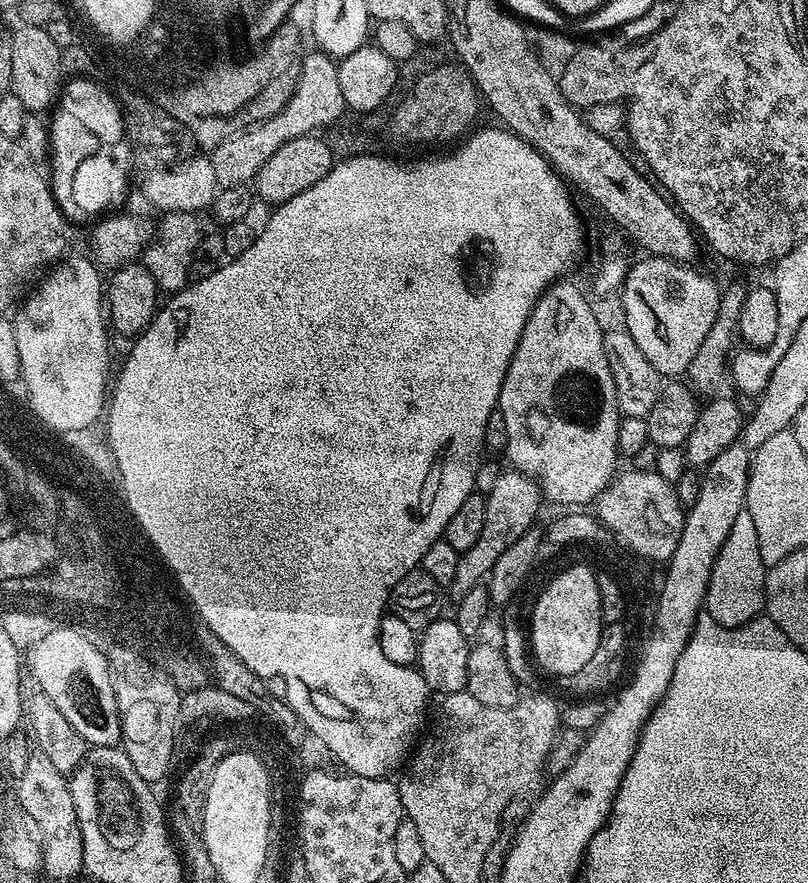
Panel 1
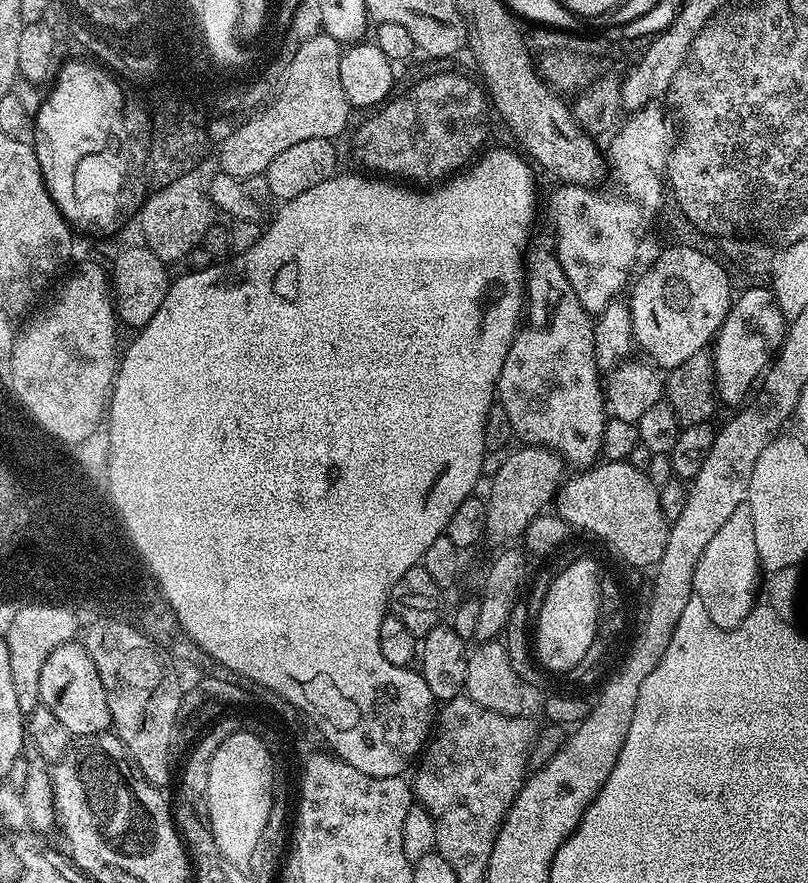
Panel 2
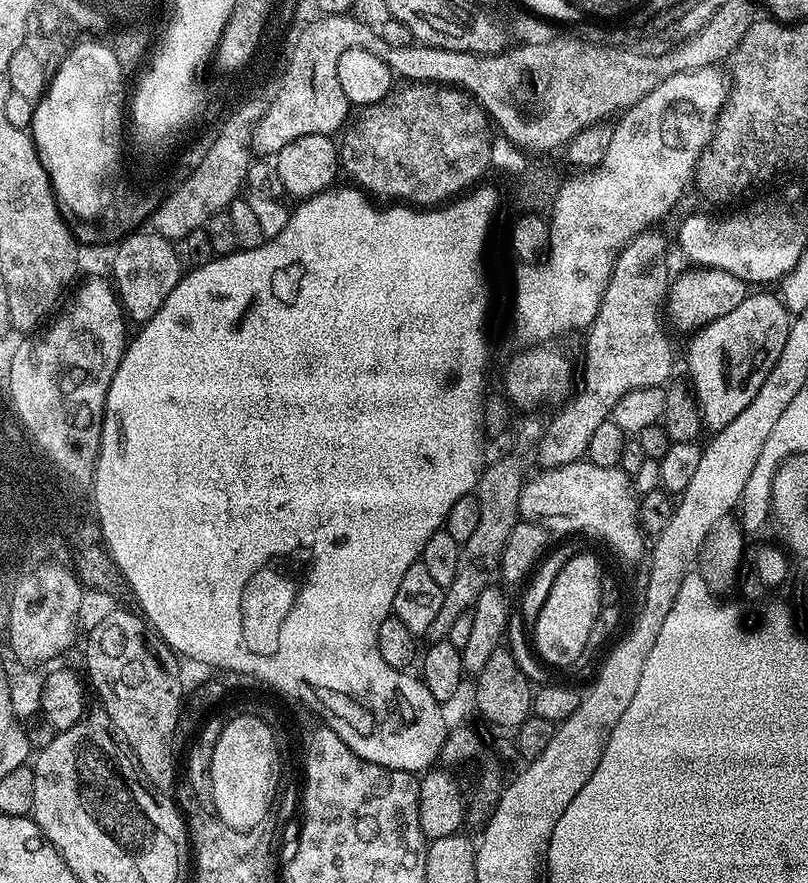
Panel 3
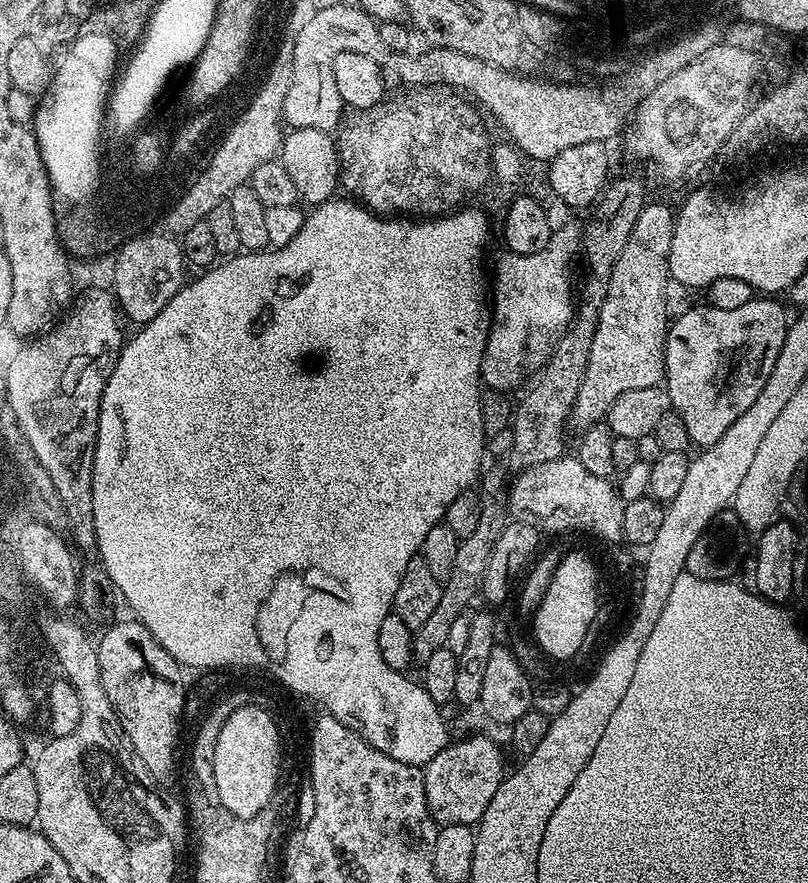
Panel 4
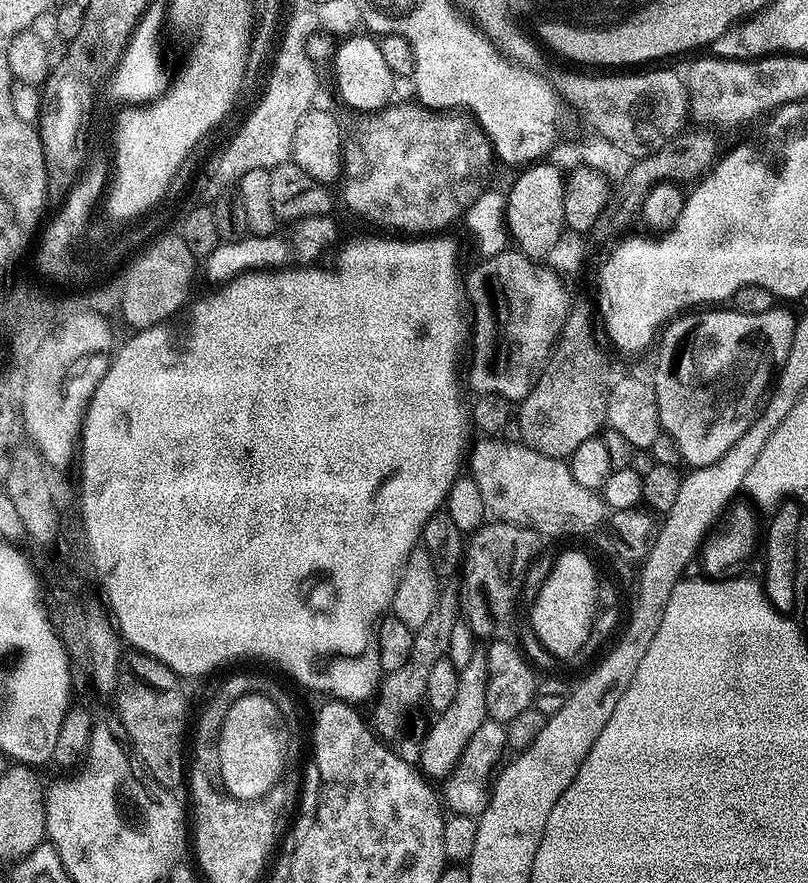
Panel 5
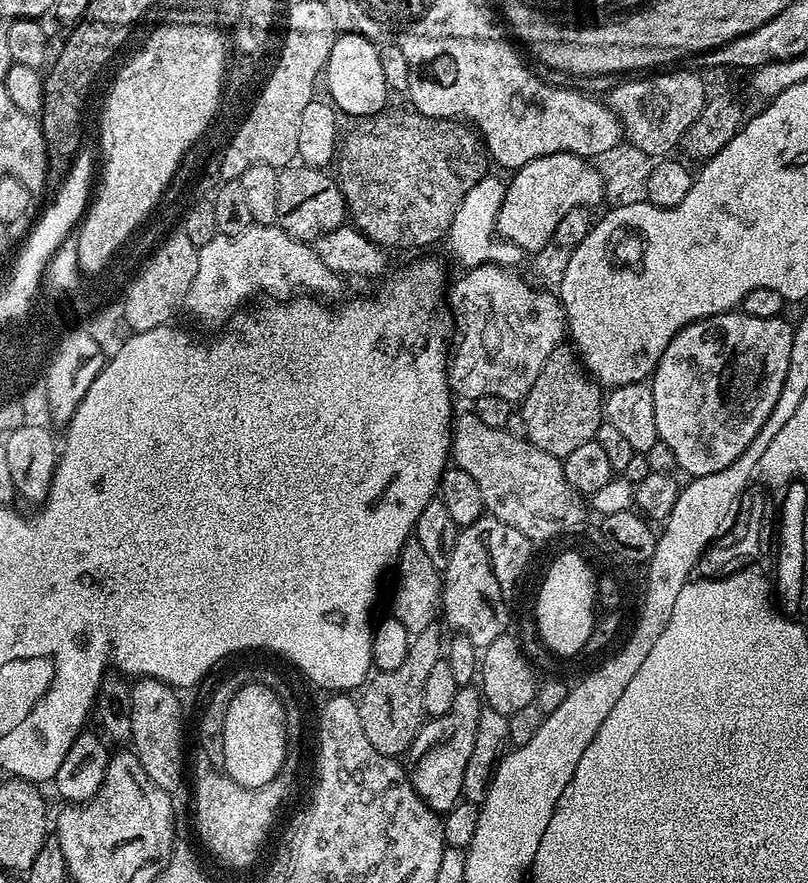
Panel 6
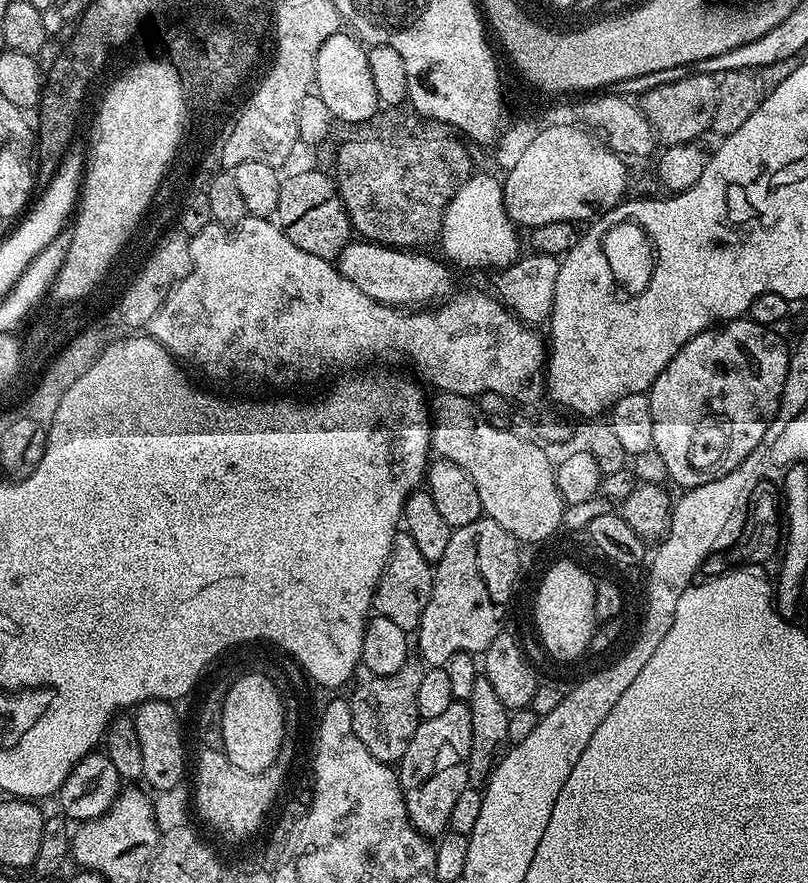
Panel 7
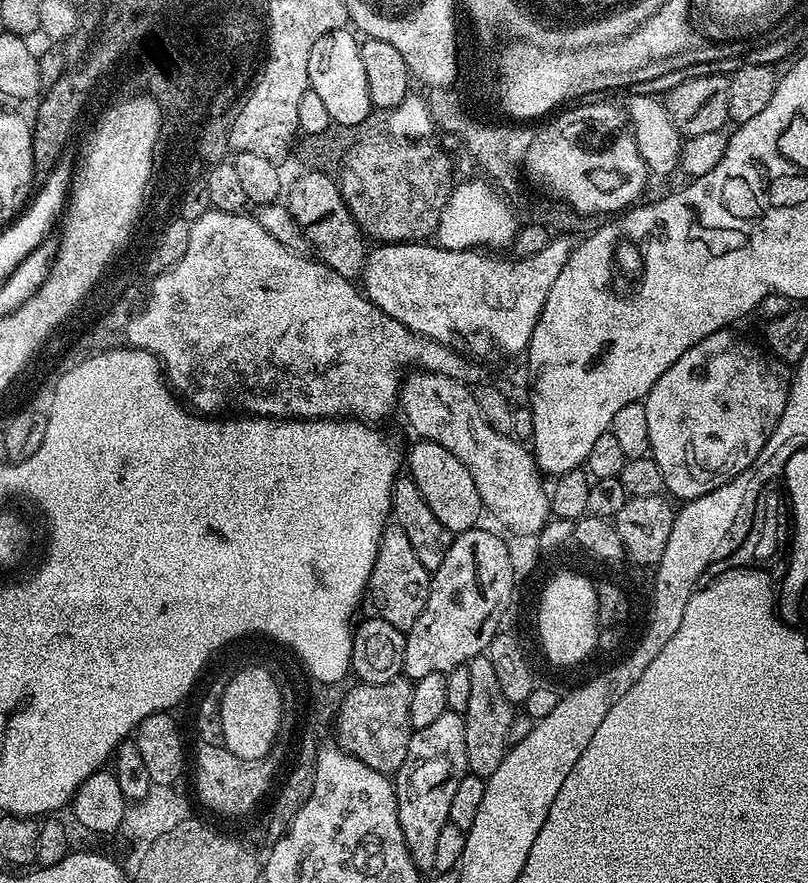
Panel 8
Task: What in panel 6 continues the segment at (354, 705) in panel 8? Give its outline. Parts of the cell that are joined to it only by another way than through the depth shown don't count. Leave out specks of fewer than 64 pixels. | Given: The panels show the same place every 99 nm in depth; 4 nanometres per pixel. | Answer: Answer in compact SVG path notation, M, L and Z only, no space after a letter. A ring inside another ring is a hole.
M433 626L415 633L410 650L406 654L406 662L402 662L398 670L376 672L359 693L358 714L362 718L362 730L366 730L370 746L374 746L374 750L382 754L393 758L403 757L426 722L422 690L434 662L442 659L442 640L440 644L438 629L439 627Z

